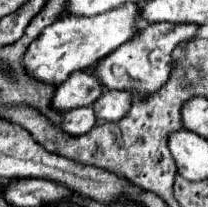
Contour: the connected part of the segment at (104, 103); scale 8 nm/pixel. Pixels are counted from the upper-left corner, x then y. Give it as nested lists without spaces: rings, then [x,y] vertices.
[[[104,91],[104,95],[94,103],[94,111],[100,123],[118,121],[130,111],[132,93],[130,91]]]

